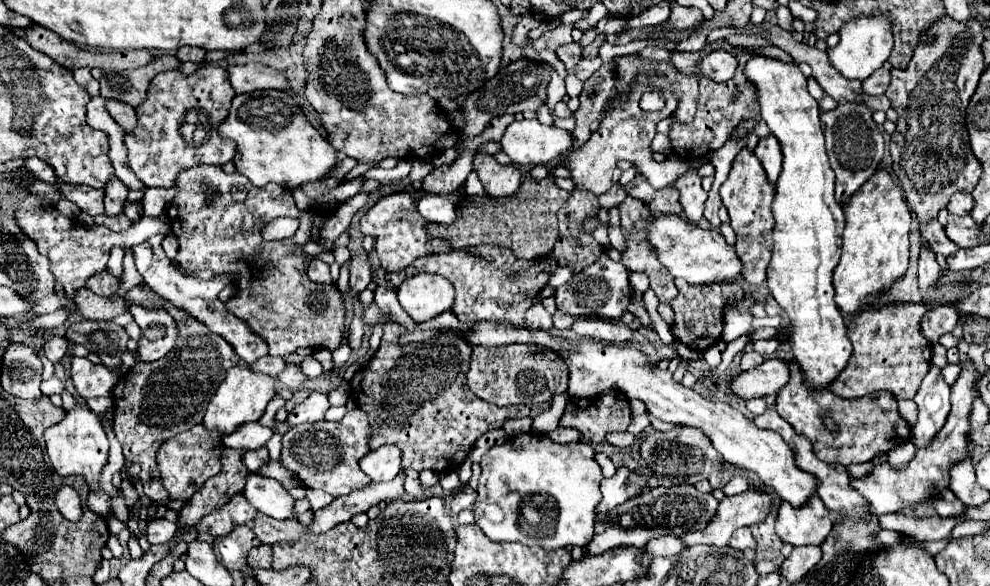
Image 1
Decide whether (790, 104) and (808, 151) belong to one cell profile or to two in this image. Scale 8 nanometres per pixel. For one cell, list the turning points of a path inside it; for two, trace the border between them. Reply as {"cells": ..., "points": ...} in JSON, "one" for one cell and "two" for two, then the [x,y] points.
{"cells":"one","points":[[796,122],[810,148]]}

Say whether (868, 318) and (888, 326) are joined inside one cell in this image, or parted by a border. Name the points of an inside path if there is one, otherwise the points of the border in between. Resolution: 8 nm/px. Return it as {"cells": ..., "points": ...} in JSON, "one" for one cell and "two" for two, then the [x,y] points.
{"cells":"one","points":[[882,319]]}

